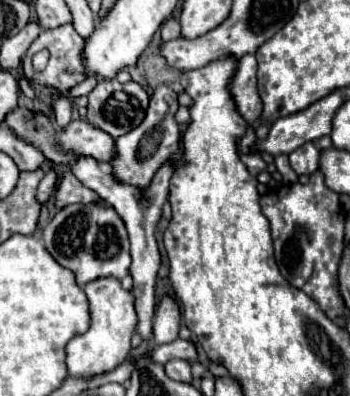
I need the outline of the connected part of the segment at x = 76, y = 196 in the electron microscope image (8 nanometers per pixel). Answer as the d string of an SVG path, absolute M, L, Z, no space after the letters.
M65 172L59 180L59 186L55 190L55 198L57 198L57 208L63 208L67 204L75 204L75 202L81 202L81 204L91 204L91 202L101 202L101 198L85 188L75 176L71 176L71 172Z

